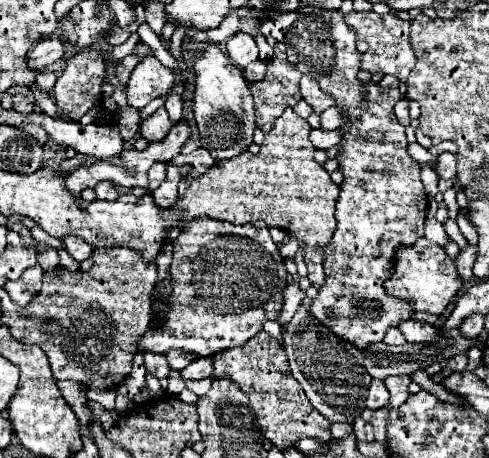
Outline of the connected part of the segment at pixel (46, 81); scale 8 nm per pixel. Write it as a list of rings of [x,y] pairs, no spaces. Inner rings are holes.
[[[42,71],[42,73],[36,77],[36,83],[38,83],[40,89],[52,91],[52,87],[54,87],[54,83],[56,83],[56,77],[54,77],[52,71]]]

